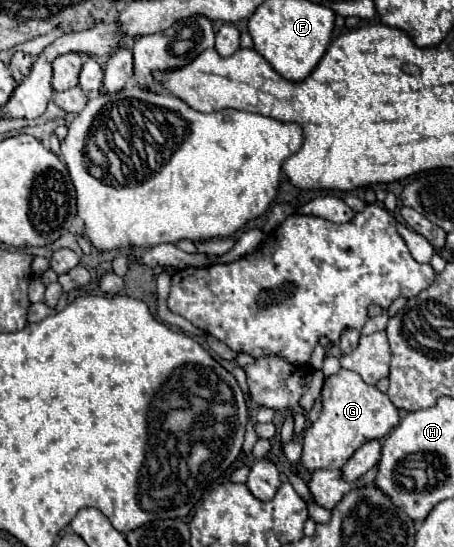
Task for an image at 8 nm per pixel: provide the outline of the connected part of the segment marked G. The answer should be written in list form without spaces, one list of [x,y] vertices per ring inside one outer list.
[[[341,369],[323,383],[323,409],[319,419],[305,429],[303,459],[301,463],[309,469],[341,469],[345,461],[371,439],[381,439],[393,431],[399,423],[399,409],[391,403],[387,393],[375,385],[367,385],[357,373]]]

